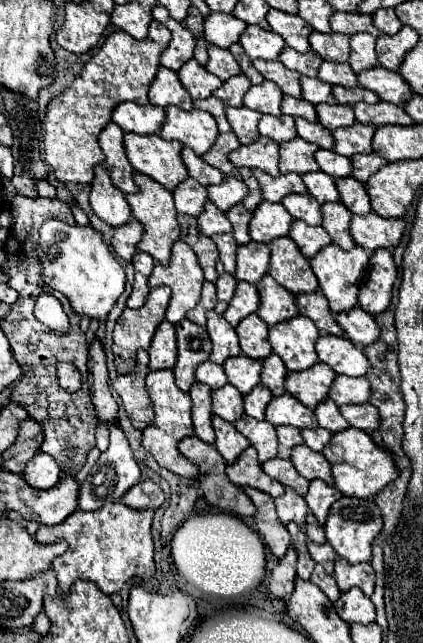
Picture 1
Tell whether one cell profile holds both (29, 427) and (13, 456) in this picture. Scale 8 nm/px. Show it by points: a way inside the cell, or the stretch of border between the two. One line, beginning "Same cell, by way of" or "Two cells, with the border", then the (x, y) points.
Same cell, by way of (20, 442)

